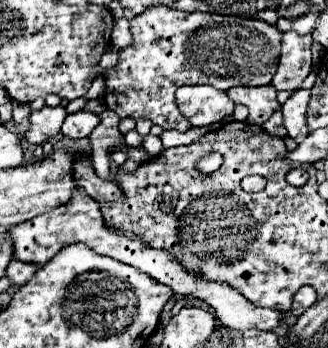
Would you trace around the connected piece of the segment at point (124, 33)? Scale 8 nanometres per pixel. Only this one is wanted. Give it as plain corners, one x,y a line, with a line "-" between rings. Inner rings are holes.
116,19
114,21
114,31
112,31
112,45
116,51
122,51
134,43
132,33
130,33
130,23
128,19

